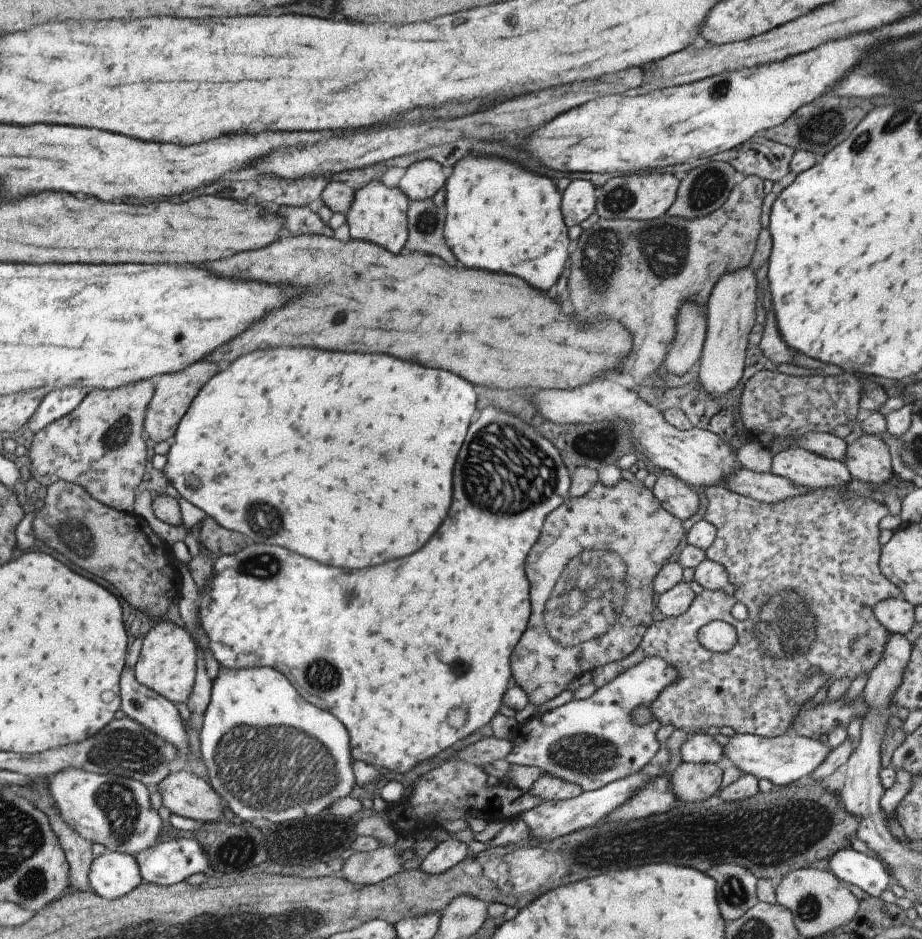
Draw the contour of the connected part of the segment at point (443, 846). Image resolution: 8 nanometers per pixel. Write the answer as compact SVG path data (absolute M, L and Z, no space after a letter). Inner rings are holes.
M450 839L437 844L423 859L418 869L429 875L439 875L464 860L466 856L470 856L476 849L473 843L466 844L456 839Z

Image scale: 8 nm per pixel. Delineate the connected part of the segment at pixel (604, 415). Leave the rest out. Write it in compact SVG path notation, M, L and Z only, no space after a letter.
M598 380L576 390L546 390L546 398L542 400L540 396L536 402L540 404L538 410L544 414L544 418L558 424L622 419L631 428L633 442L630 444L634 450L644 453L654 465L662 470L670 470L674 476L692 486L705 489L722 487L765 503L778 503L814 492L771 472L757 473L742 468L730 444L724 442L720 436L702 429L679 430L671 426L653 400L643 400L612 380Z

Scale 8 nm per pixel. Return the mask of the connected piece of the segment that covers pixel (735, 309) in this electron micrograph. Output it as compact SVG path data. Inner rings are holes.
M748 265L737 271L725 272L711 290L708 300L708 334L700 358L698 378L715 397L722 397L727 390L734 388L743 374L744 350L756 318L756 285L756 271Z

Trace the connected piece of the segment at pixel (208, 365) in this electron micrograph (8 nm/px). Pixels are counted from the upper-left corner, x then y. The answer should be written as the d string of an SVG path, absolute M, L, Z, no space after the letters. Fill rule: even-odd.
M198 362L192 364L190 368L178 372L178 374L164 374L158 378L154 398L150 401L143 424L144 435L151 438L154 442L168 441L176 434L176 427L186 410L190 408L192 400L196 398L196 394L200 392L200 388L214 376L220 372L220 366L216 362Z

